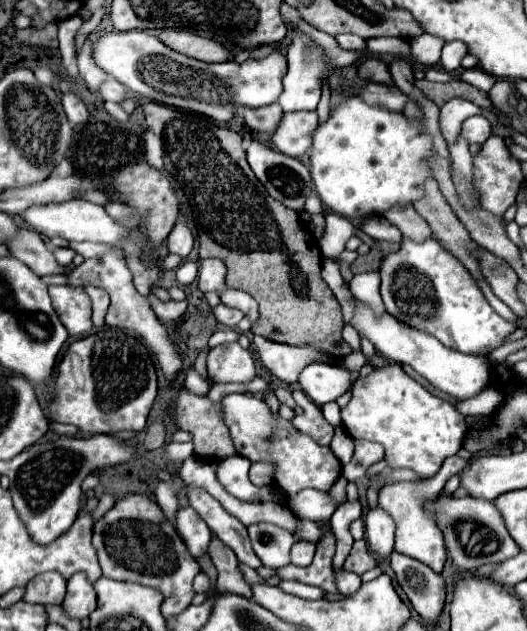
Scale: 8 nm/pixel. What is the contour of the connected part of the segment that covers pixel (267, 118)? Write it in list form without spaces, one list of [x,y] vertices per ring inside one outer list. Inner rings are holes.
[[[269,104],[269,106],[263,106],[263,108],[245,108],[245,124],[251,128],[251,130],[257,130],[257,132],[273,132],[279,124],[283,116],[283,110],[279,108],[279,104]]]

